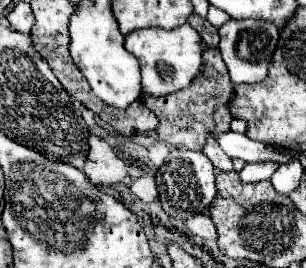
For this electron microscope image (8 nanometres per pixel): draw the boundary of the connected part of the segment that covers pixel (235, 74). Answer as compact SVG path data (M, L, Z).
M229 20L219 28L219 52L229 68L231 80L235 84L241 82L261 82L267 76L267 66L271 62L271 56L275 52L277 40L279 40L279 30L275 24L263 24L255 20Z

